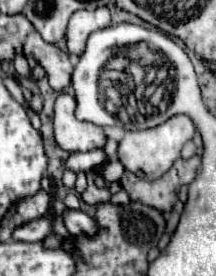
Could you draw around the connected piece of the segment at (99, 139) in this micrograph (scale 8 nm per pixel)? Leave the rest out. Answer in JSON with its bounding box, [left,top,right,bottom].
[54,93,106,151]

